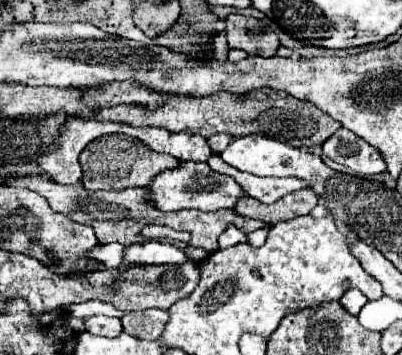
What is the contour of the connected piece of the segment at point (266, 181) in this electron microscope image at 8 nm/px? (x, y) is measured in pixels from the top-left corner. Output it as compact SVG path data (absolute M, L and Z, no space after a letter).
M211 155L207 165L217 173L231 175L249 197L259 199L261 203L275 203L281 197L305 187L305 183L301 179L297 179L297 177L281 177L281 179L277 179L277 177L255 177L255 175L239 173L237 169L231 169L231 165L217 163L217 155Z

